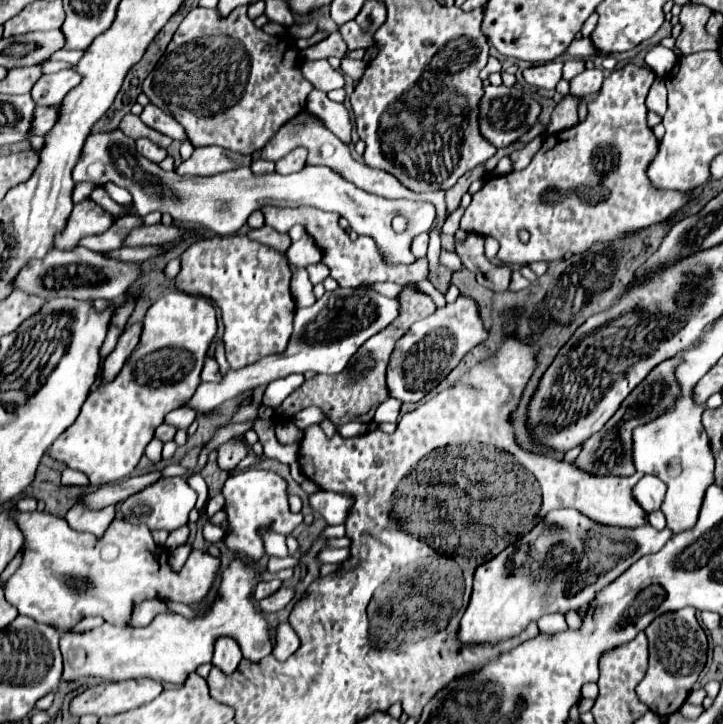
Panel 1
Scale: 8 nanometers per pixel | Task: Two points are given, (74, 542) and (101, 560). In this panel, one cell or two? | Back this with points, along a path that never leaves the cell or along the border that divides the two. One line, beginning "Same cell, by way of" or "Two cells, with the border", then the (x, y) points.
Same cell, by way of (86, 552)

